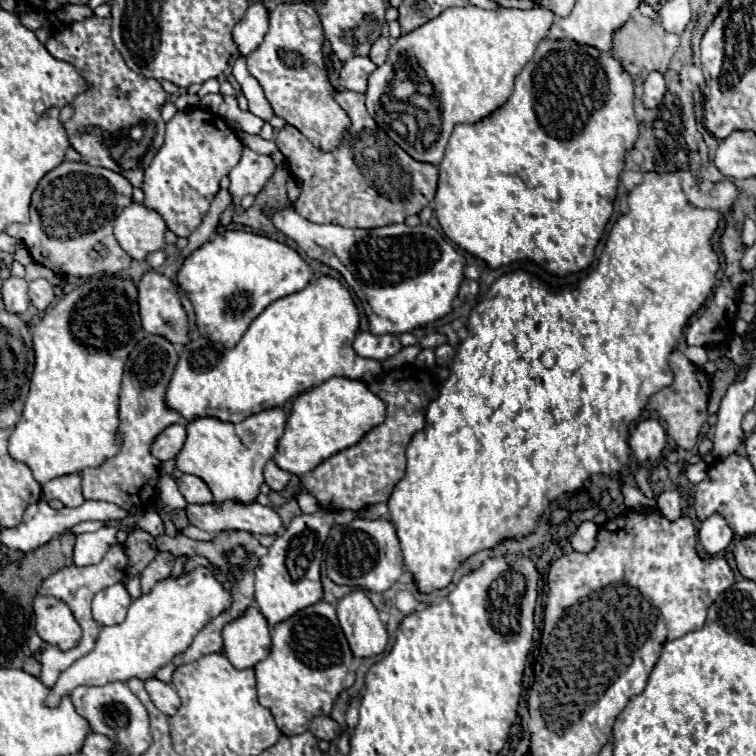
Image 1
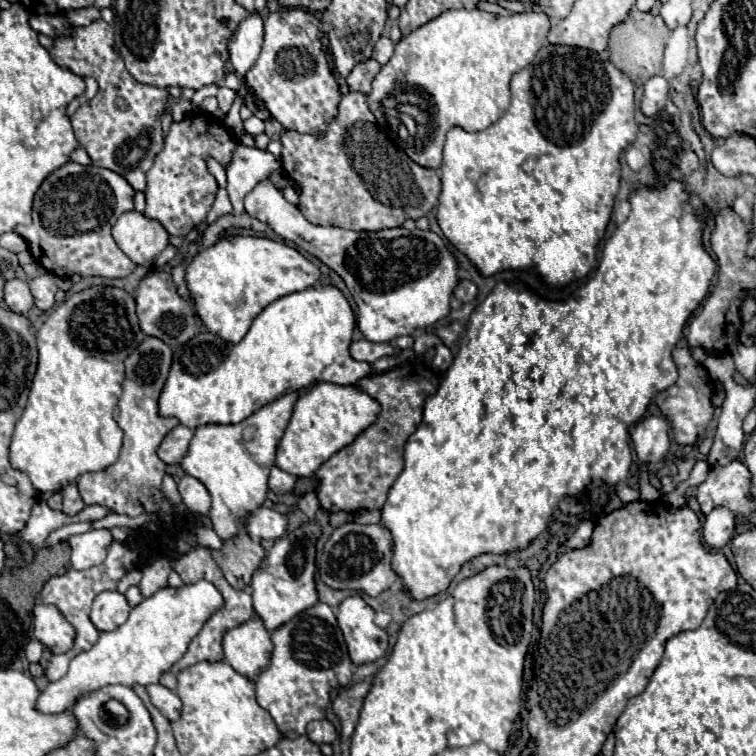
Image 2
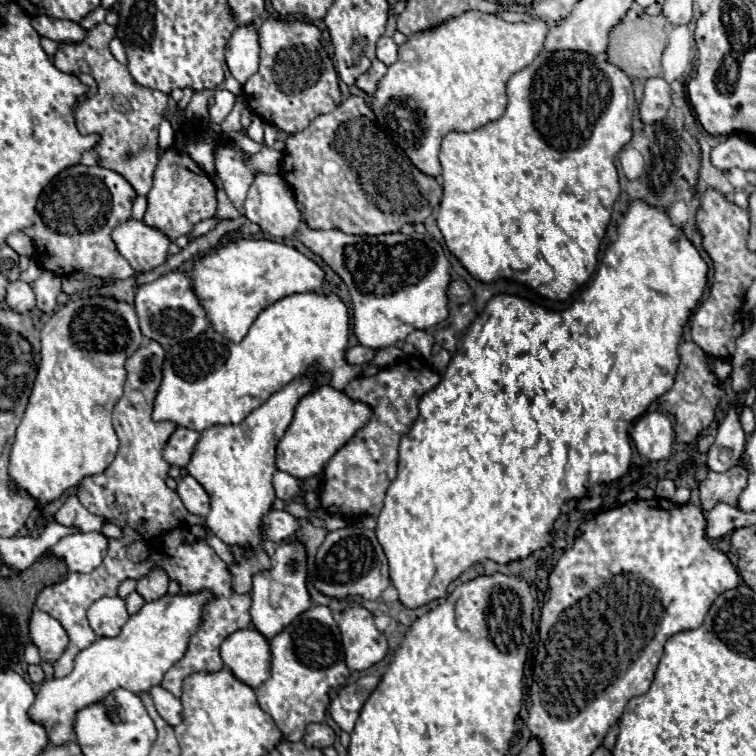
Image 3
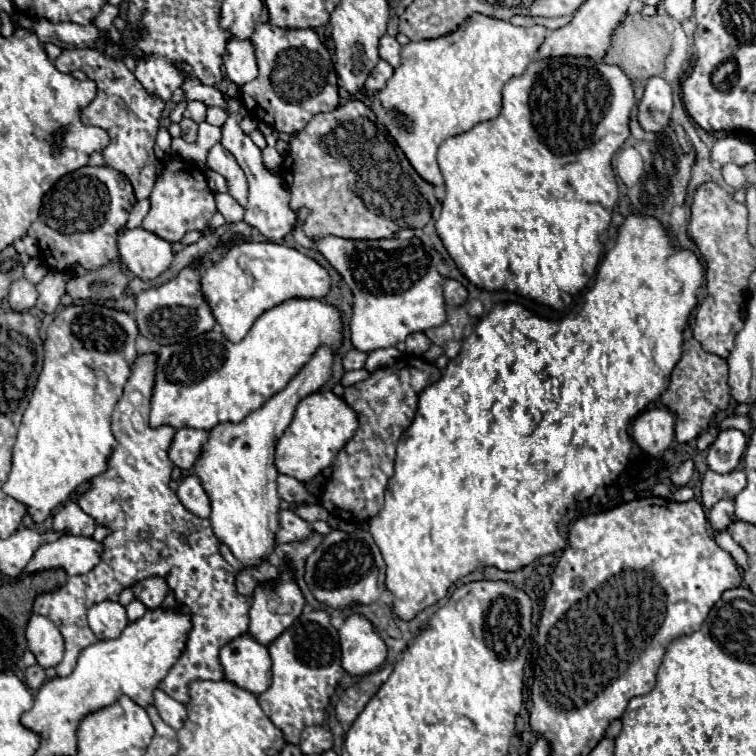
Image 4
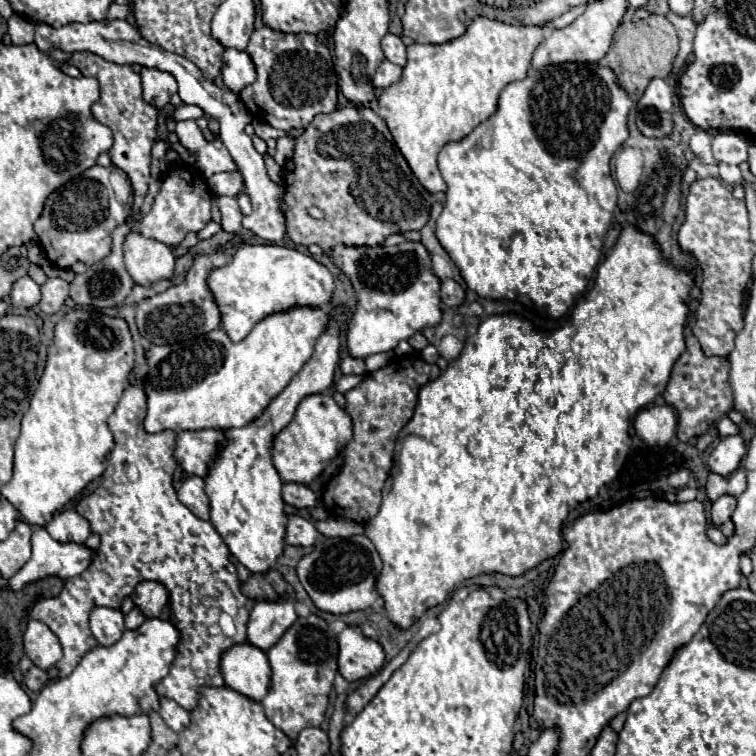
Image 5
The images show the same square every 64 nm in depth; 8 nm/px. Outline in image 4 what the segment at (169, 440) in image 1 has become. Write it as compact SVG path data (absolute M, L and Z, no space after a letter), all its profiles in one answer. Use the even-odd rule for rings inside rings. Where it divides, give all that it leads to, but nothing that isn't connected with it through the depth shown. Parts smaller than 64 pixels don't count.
M180 428L176 430L176 436L170 446L170 460L182 468L182 470L192 470L194 464L198 462L204 444L208 442L208 432L206 430L194 430L194 428Z

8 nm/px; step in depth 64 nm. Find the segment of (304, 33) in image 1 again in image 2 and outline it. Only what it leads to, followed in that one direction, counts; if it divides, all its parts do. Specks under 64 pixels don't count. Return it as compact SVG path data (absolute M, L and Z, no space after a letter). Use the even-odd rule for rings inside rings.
M302 8L280 10L264 20L262 52L256 66L246 74L246 84L284 130L320 132L324 122L338 112L342 94L322 50L320 34L320 20Z

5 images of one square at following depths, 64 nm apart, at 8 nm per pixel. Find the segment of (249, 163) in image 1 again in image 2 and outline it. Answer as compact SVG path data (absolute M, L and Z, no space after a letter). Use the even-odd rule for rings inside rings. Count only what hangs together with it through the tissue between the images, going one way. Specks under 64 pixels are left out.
M238 144L236 150L232 152L232 160L224 166L226 178L228 178L228 196L234 206L234 214L244 212L244 196L266 176L272 172L280 170L282 162L278 156L258 150L258 148L248 148L244 144Z

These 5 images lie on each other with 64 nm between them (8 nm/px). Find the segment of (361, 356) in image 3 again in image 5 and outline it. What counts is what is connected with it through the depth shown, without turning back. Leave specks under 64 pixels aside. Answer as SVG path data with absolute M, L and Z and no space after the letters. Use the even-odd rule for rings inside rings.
M346 356L340 362L340 370L342 370L344 376L350 376L350 374L366 374L364 360L356 360L356 358L350 358L350 356Z

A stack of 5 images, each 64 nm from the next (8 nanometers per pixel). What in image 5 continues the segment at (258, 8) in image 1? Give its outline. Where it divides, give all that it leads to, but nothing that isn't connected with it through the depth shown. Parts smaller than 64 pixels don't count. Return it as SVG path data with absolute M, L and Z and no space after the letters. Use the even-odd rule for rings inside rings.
M224 50L224 68L222 68L224 86L236 94L240 94L248 84L256 80L256 70L246 52L240 50Z

